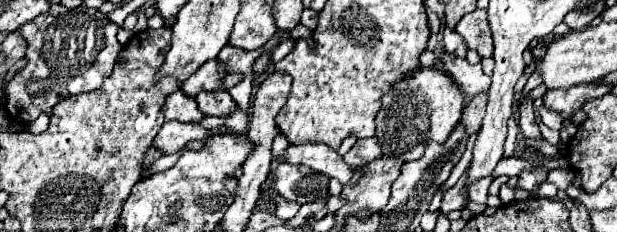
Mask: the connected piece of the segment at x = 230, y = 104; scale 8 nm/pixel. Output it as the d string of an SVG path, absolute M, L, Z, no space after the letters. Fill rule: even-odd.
M206 91L198 93L196 103L204 115L216 115L216 117L228 117L236 111L236 101L230 97L228 91Z

